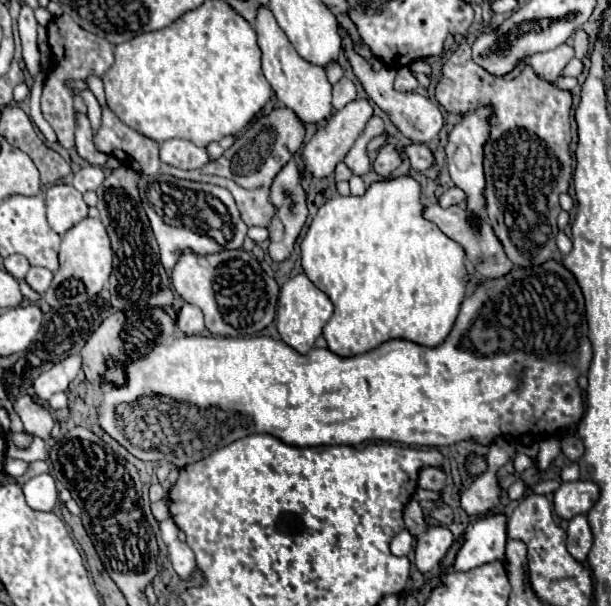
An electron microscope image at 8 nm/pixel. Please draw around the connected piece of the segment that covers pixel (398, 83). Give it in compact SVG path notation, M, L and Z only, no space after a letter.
M401 67L397 71L397 77L395 77L395 89L397 91L415 91L417 87L419 87L419 81L411 73L411 69L409 67Z

